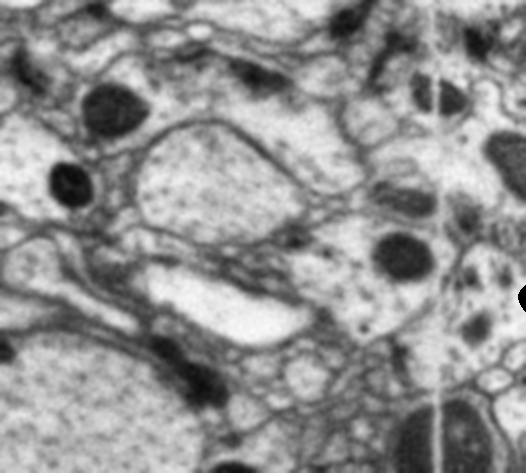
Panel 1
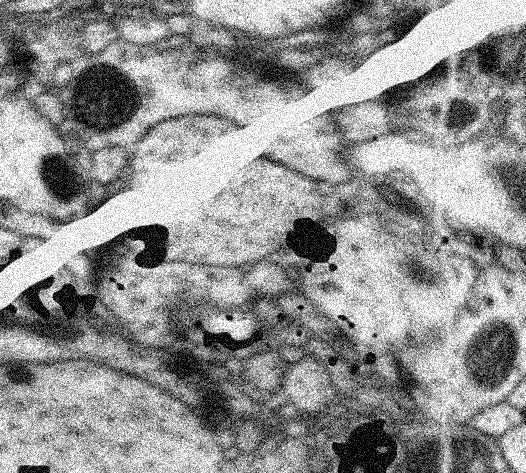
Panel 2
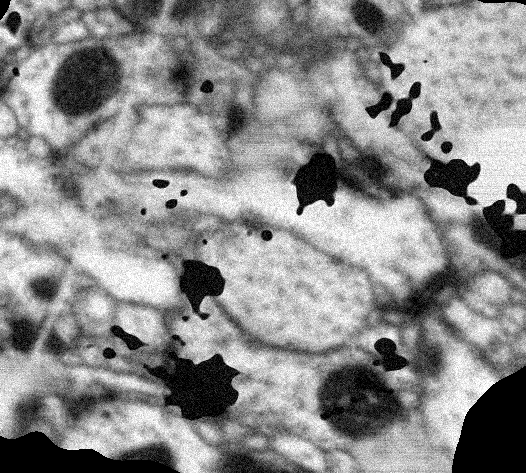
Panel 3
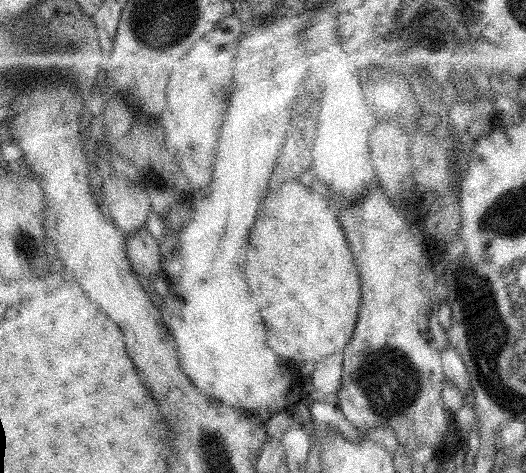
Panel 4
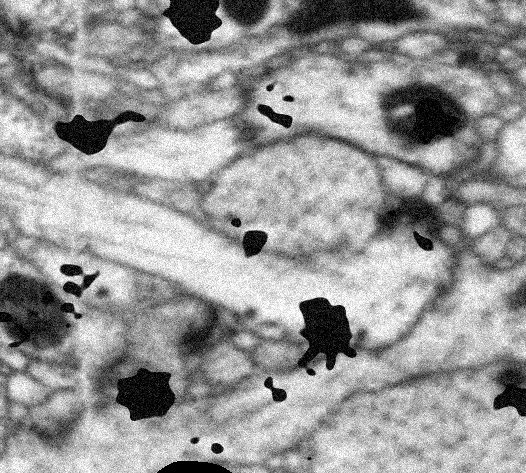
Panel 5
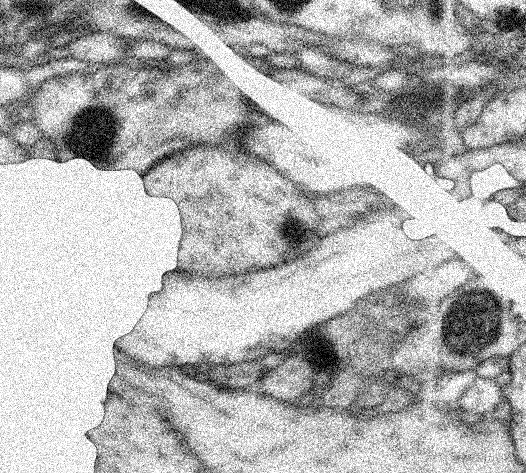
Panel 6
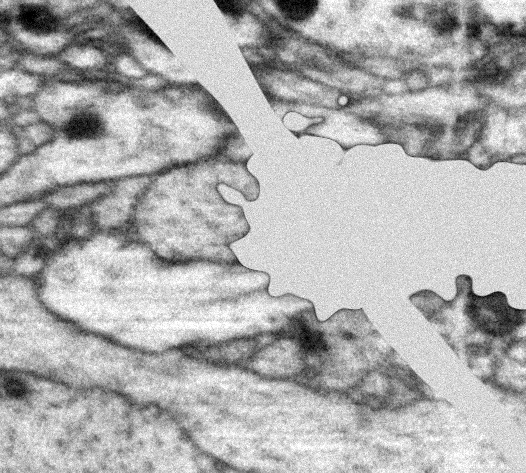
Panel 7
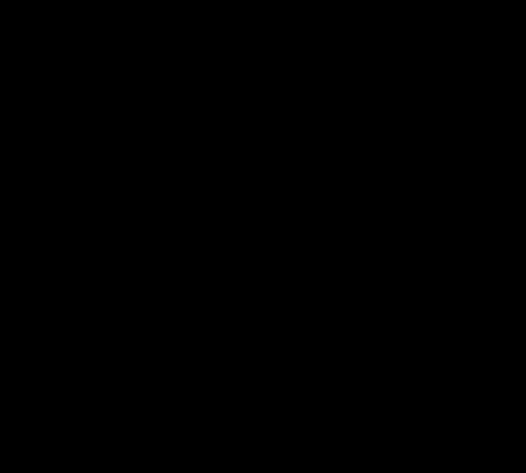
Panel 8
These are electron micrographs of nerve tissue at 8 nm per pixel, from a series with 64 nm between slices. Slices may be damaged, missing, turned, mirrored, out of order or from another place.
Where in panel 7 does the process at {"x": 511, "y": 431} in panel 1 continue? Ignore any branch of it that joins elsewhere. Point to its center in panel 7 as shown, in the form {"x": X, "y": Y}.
{"x": 514, "y": 376}

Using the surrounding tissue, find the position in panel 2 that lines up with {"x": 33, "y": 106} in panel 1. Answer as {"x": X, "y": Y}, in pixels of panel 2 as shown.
{"x": 24, "y": 91}

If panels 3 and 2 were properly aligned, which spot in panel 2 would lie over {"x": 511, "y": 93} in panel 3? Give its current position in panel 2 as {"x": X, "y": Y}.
{"x": 92, "y": 468}

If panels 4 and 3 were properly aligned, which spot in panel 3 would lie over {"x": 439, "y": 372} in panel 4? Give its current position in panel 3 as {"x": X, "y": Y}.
{"x": 328, "y": 447}

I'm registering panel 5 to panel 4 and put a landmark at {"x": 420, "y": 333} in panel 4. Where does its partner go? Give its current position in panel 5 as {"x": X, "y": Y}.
{"x": 366, "y": 71}

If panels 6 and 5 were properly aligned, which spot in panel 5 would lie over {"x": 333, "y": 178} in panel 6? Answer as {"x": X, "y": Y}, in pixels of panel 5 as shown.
{"x": 180, "y": 167}

